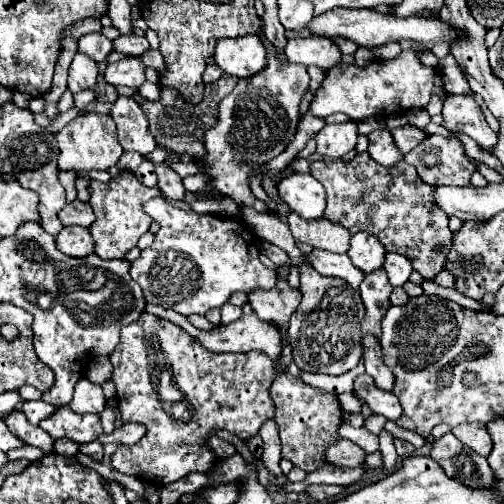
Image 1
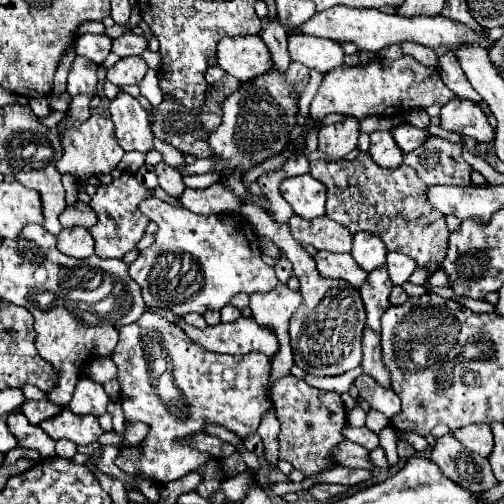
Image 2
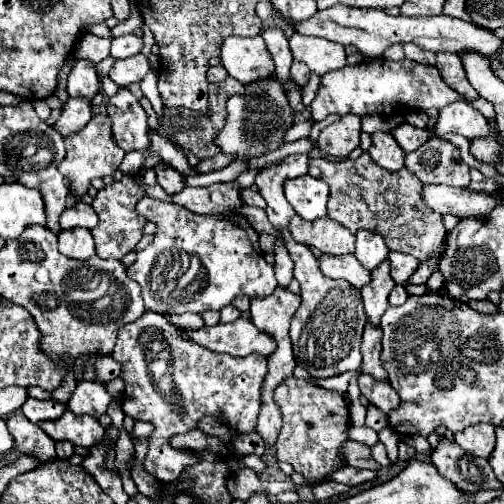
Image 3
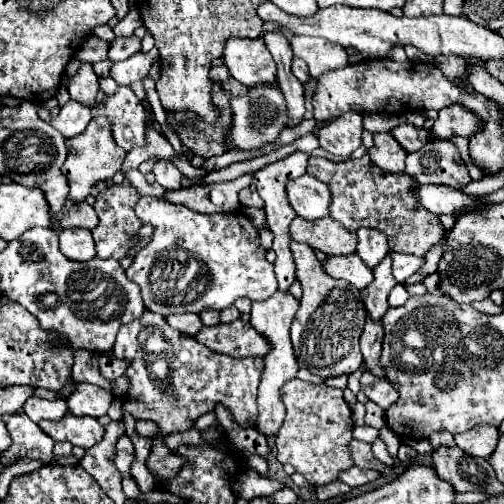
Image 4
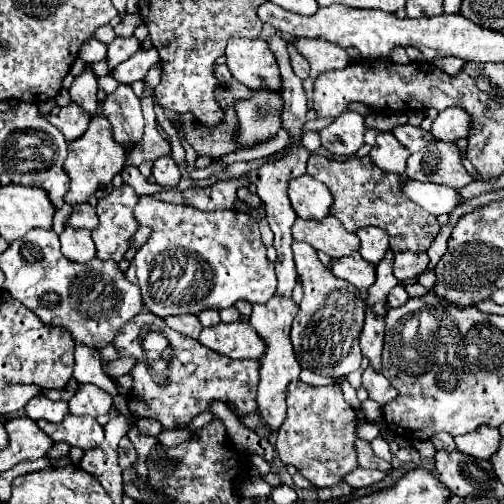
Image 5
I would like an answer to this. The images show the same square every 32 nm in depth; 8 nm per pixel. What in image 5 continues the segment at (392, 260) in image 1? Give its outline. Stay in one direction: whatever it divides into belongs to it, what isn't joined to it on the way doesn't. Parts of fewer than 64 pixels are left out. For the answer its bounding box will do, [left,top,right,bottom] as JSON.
[394,252,430,280]

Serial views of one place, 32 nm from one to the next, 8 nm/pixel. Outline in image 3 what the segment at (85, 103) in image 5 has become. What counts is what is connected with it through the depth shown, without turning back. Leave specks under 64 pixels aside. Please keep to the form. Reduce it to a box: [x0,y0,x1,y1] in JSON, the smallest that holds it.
[68,60,98,100]

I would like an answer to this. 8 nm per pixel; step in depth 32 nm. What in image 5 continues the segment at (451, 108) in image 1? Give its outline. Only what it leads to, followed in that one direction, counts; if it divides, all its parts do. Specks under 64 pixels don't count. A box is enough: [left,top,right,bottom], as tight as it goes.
[432,108,470,142]

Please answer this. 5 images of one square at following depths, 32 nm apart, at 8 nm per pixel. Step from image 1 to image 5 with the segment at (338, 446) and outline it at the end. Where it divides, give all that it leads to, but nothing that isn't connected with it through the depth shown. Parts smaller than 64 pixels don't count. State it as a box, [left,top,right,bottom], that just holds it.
[356,440,392,470]

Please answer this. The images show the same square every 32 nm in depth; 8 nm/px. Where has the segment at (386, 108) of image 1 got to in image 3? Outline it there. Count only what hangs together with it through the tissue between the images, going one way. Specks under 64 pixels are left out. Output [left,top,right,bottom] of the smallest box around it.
[312,58,468,122]

